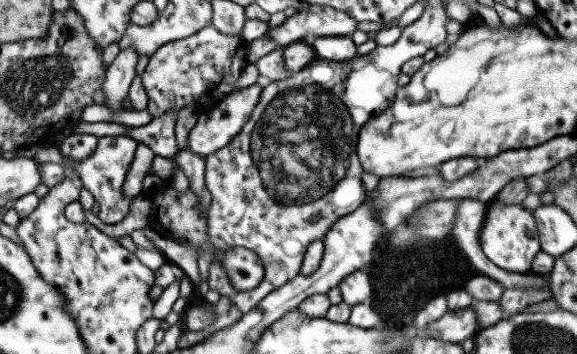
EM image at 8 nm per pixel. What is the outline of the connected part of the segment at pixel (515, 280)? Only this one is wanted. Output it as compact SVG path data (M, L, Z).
M469 197L459 199L459 203L457 203L457 207L455 207L455 219L453 219L453 227L451 227L450 236L453 240L455 240L455 242L457 242L457 245L470 262L470 265L473 266L477 272L487 276L487 278L497 281L503 289L513 287L515 287L515 289L525 289L525 287L531 287L537 290L546 289L545 282L537 274L510 273L504 271L503 269L497 268L497 266L485 258L485 255L483 255L481 247L479 246L479 235L477 232L483 224L486 207L486 203L470 199Z

